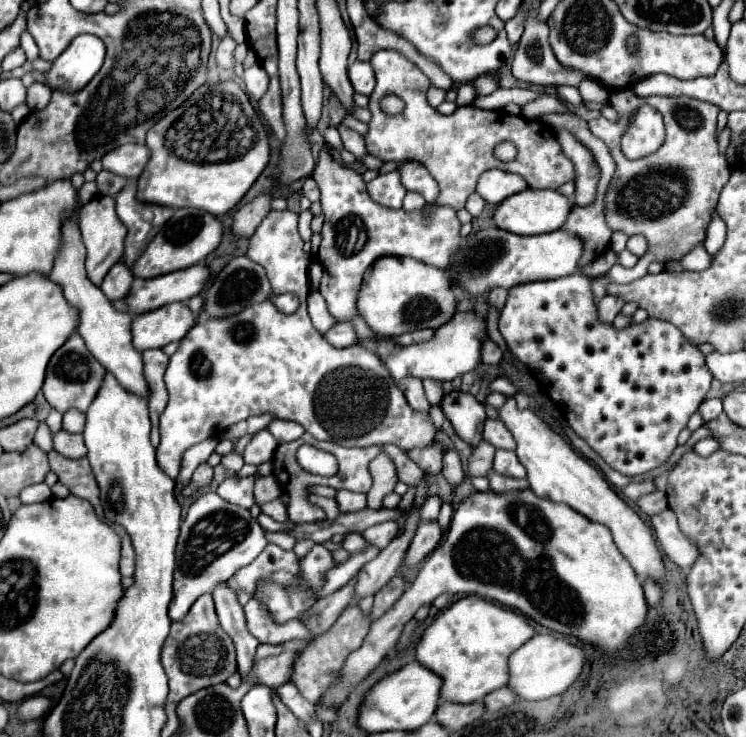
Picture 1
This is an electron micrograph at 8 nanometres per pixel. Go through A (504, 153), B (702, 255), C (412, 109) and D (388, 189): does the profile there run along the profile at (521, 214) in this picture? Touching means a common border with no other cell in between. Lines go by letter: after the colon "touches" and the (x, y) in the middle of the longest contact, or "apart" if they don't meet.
A: apart
B: apart
C: touches (543, 188)
D: apart

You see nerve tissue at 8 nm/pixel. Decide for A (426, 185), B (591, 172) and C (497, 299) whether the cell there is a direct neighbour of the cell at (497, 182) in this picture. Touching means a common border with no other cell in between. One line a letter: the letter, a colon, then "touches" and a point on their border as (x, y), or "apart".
A: apart
B: apart
C: apart

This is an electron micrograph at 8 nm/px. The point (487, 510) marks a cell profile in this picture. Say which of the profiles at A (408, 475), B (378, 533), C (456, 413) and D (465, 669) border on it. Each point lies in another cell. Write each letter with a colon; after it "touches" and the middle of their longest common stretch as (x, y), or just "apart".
A: apart
B: apart
C: apart
D: touches (515, 610)

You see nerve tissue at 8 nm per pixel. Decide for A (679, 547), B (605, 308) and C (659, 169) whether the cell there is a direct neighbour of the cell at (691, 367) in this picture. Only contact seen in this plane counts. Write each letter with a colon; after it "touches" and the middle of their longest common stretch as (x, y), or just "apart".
A: apart
B: touches (601, 319)
C: touches (593, 293)

